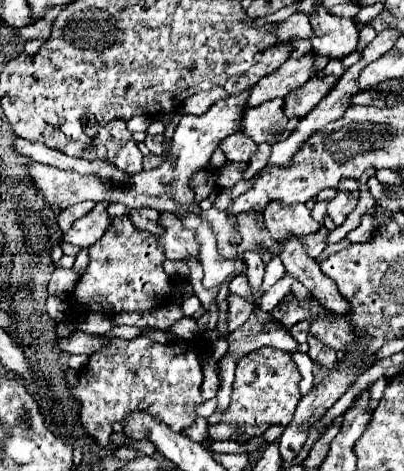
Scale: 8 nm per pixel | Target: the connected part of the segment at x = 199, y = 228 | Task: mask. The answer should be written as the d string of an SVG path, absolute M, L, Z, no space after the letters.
M191 213L185 215L183 223L187 229L193 229L197 233L197 241L201 245L199 259L201 259L201 265L205 271L203 285L207 289L211 289L213 285L223 285L227 277L243 273L243 269L247 269L247 265L239 263L239 259L225 259L219 255L217 243L215 243L215 233L197 215L191 215Z

